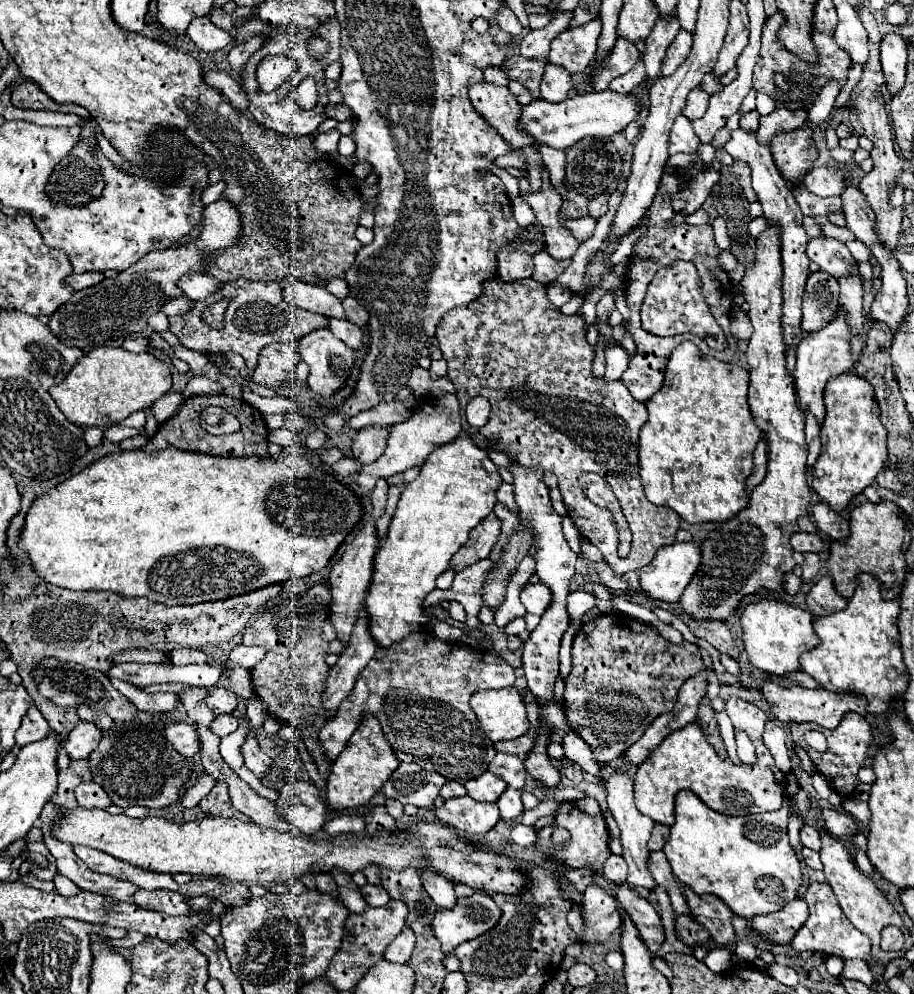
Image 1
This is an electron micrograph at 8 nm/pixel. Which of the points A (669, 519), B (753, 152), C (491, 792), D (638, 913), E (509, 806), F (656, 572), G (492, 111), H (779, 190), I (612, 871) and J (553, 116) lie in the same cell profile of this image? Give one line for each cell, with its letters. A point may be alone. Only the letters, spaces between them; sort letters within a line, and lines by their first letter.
A
B H
C
D
E
F
G
I
J

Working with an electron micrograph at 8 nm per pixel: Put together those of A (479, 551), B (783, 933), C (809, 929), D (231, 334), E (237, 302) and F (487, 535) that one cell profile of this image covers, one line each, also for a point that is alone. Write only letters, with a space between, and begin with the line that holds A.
A F
B
C
D E

